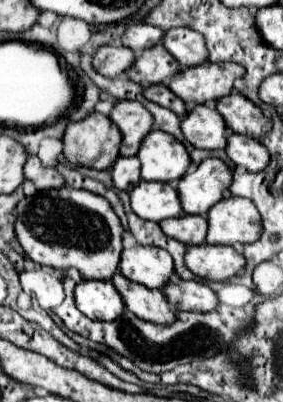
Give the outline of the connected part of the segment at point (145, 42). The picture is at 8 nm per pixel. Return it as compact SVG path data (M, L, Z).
M147 23L131 25L125 31L125 35L123 35L123 45L129 47L129 49L133 49L139 55L143 49L151 49L157 43L161 43L163 33L165 33L163 29L153 27L153 25L147 25Z

